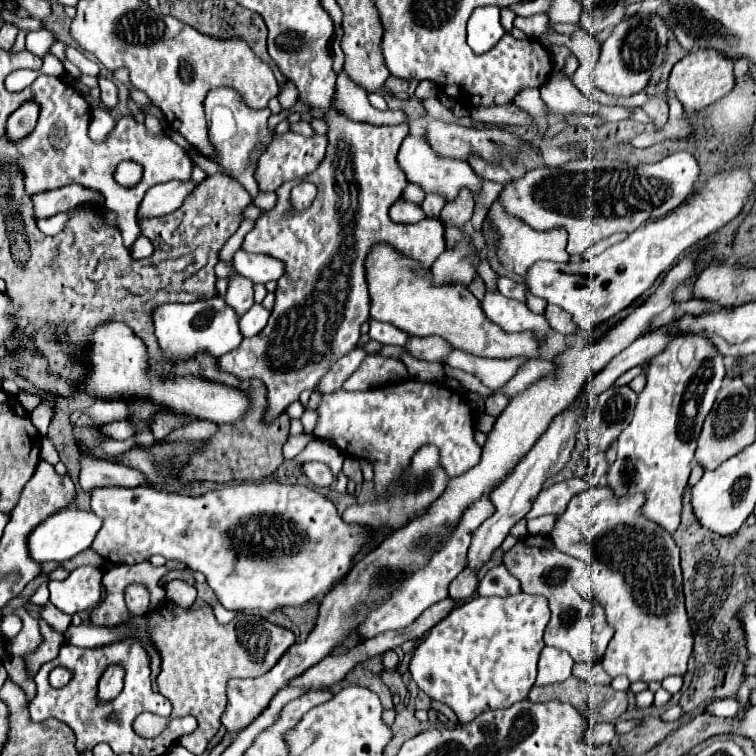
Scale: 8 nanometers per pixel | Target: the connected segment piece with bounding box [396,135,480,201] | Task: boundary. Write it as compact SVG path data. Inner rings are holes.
M408 135L404 139L404 143L400 145L396 161L398 161L398 167L404 171L408 183L420 185L424 189L424 193L440 193L446 201L454 201L462 189L468 189L472 193L476 193L480 189L480 179L476 177L472 167L468 167L468 163L464 163L460 159L432 155L432 149L428 147L428 143L424 143L424 137Z

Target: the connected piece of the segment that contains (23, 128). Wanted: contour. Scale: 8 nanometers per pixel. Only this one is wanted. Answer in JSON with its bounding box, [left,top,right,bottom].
[6,103,40,141]

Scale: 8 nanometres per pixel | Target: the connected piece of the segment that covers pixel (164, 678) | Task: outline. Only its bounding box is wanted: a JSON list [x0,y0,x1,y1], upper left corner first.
[148,601,296,755]

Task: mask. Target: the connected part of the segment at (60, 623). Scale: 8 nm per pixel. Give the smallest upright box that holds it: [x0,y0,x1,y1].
[40,603,72,633]

